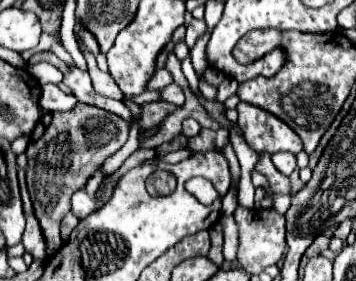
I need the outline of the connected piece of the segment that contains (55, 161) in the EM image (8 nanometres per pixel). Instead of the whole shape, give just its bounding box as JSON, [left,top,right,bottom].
[26,103,134,257]

